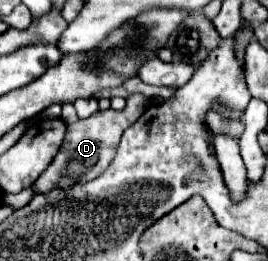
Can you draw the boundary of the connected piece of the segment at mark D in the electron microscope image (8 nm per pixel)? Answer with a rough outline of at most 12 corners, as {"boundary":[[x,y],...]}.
{"boundary":[[132,94],[120,112],[70,124],[34,194],[98,178],[124,130],[146,110]]}

